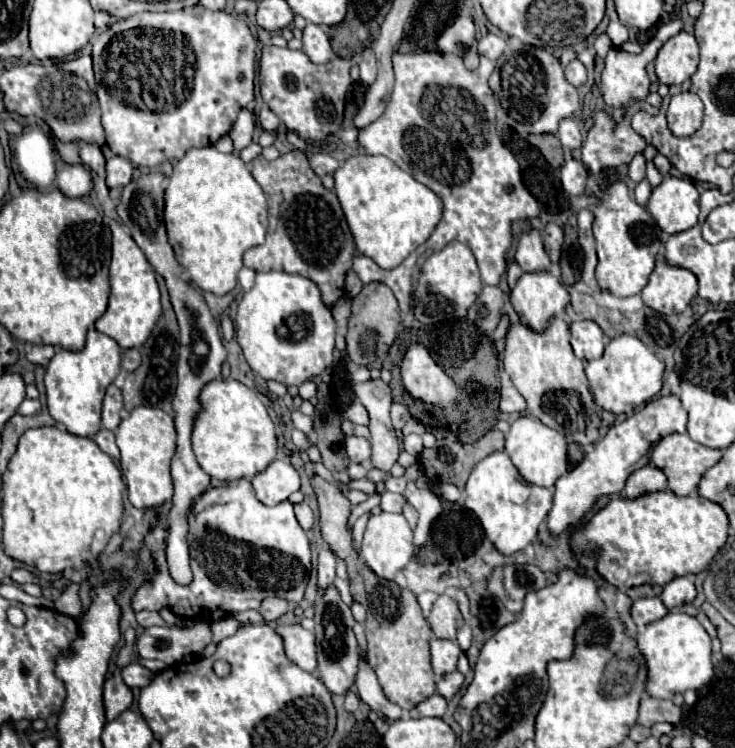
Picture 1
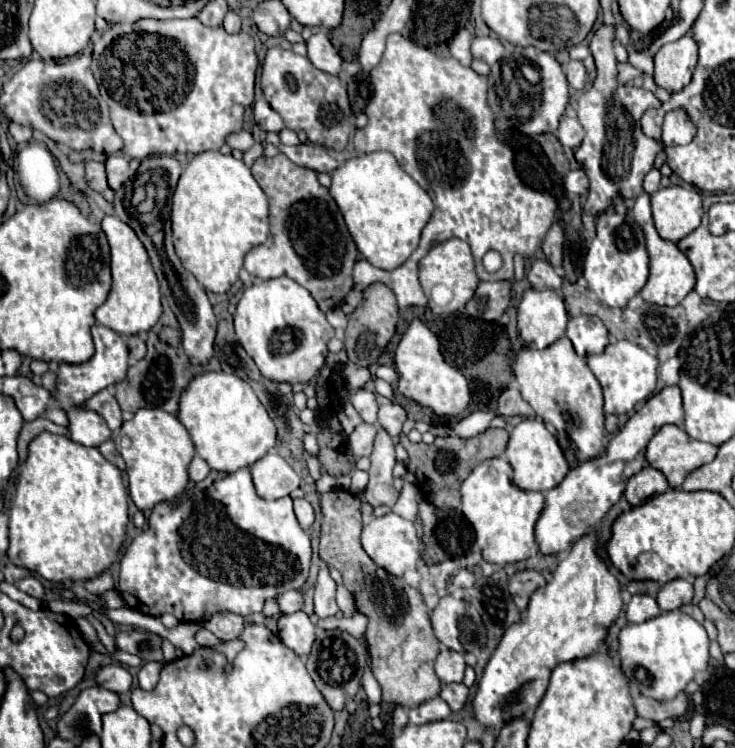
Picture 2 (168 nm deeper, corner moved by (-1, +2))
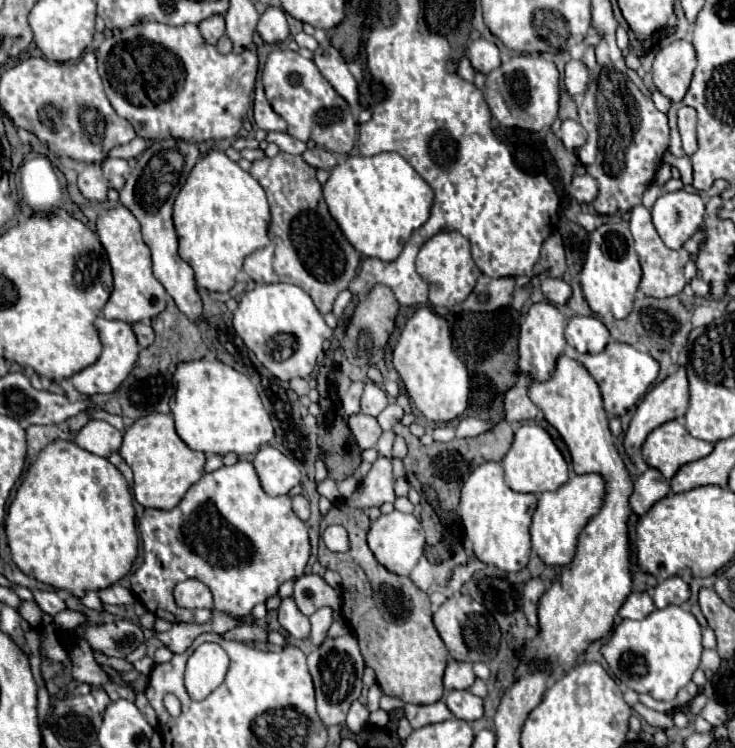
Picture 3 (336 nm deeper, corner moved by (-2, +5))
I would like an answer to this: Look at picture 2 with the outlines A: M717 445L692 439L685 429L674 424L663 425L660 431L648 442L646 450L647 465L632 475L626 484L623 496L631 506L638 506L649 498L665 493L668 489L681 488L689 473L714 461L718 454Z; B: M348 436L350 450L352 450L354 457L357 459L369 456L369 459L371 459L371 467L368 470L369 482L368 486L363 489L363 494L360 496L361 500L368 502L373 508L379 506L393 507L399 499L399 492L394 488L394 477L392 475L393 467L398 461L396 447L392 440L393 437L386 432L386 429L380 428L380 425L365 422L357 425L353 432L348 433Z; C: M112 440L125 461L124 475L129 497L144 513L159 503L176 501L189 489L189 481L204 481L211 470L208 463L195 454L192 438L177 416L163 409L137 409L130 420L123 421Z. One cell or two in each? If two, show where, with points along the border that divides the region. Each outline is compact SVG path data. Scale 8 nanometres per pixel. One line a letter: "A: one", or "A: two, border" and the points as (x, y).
A: two, border (647, 464), (649, 463), (656, 468), (665, 477), (671, 488)
B: two, border (376, 425), (376, 433), (369, 456)
C: two, border (194, 453), (186, 468), (189, 480)

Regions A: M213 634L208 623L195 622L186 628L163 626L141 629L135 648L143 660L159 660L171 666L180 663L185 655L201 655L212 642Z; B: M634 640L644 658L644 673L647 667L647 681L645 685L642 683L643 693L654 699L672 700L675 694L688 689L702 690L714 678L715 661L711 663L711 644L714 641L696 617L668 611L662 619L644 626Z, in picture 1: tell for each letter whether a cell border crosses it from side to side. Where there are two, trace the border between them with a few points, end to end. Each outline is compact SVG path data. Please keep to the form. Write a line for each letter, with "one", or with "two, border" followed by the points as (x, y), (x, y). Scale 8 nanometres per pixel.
A: one
B: one

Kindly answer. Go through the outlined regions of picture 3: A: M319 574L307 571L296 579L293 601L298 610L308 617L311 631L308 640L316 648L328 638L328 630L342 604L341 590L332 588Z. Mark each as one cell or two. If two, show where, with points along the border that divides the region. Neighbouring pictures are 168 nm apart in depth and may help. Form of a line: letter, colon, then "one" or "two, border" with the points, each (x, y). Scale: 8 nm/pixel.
A: two, border (335, 613), (328, 606), (322, 606), (308, 617)

